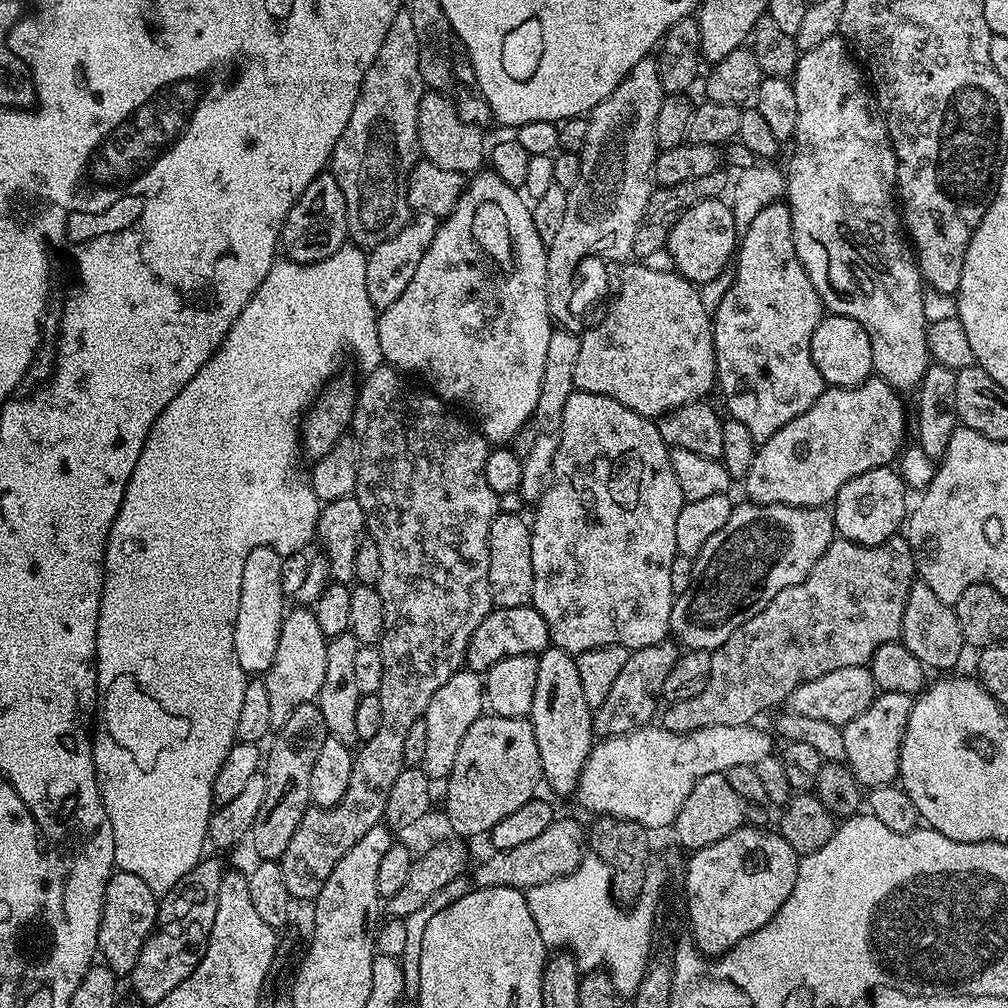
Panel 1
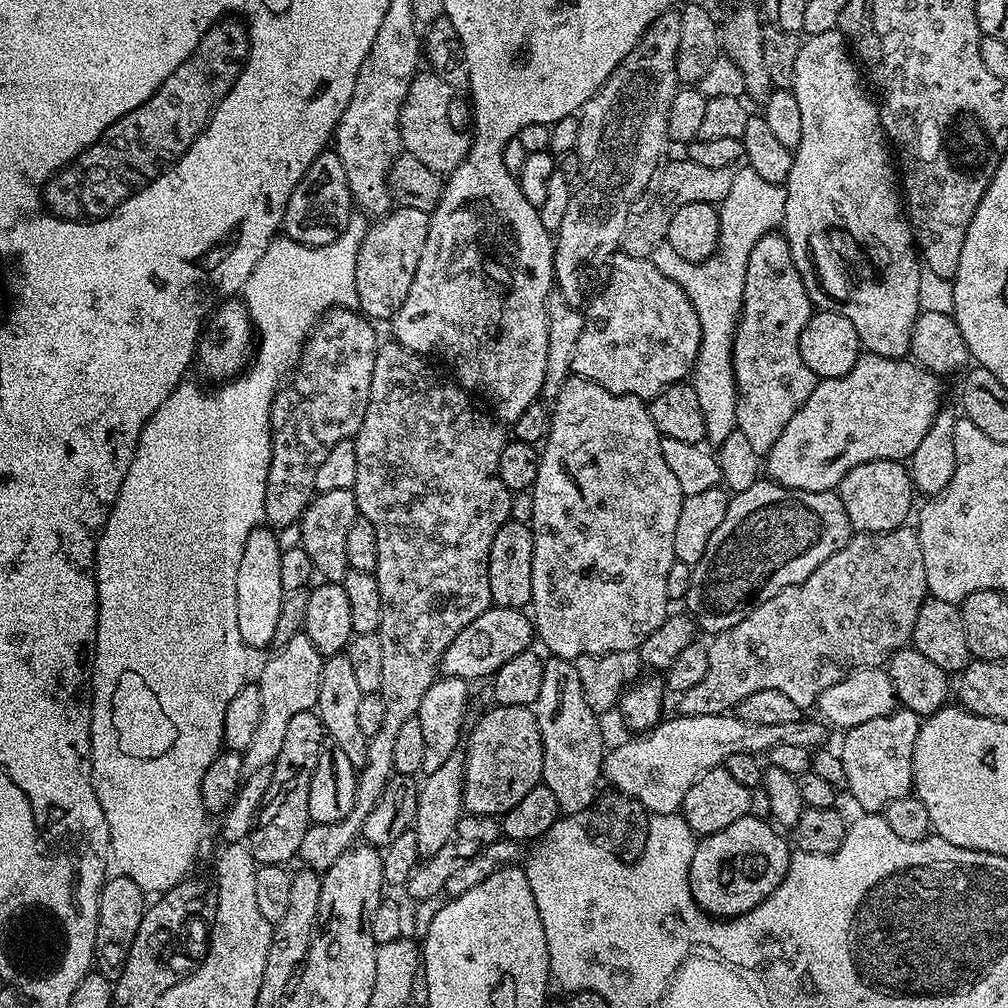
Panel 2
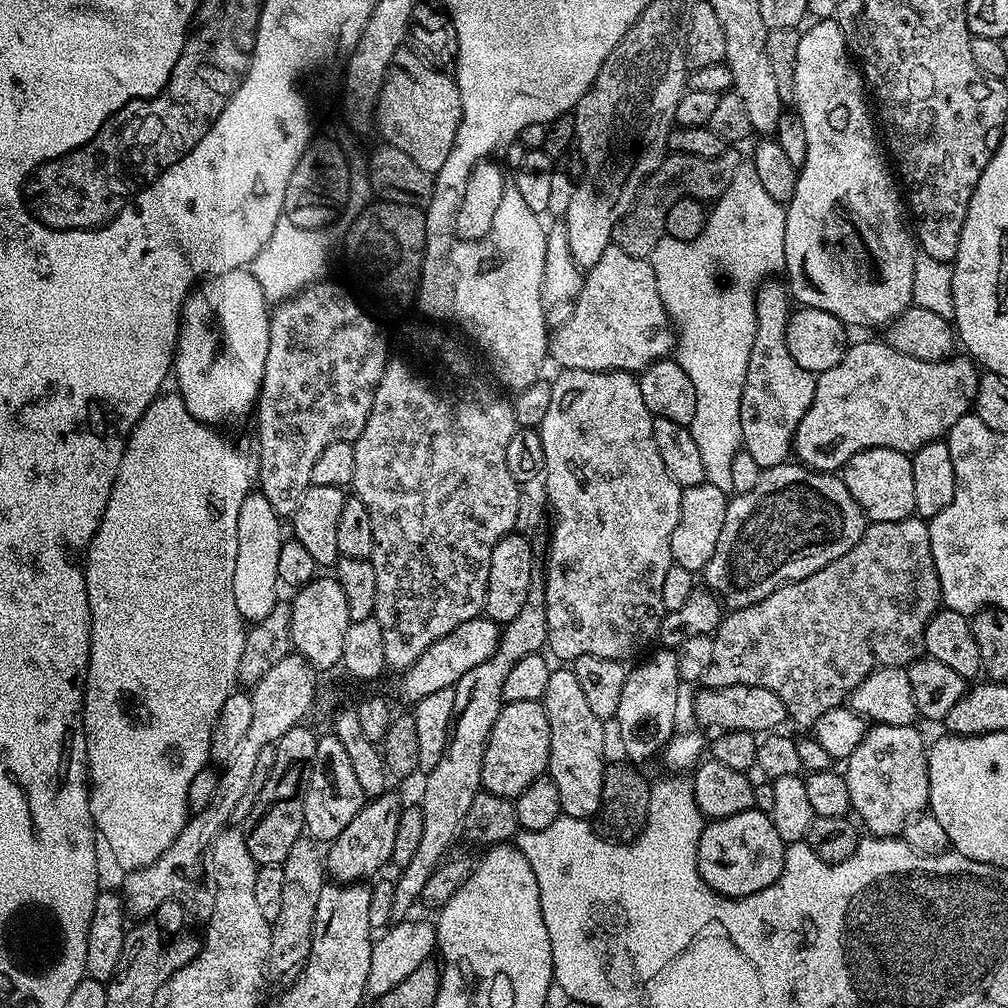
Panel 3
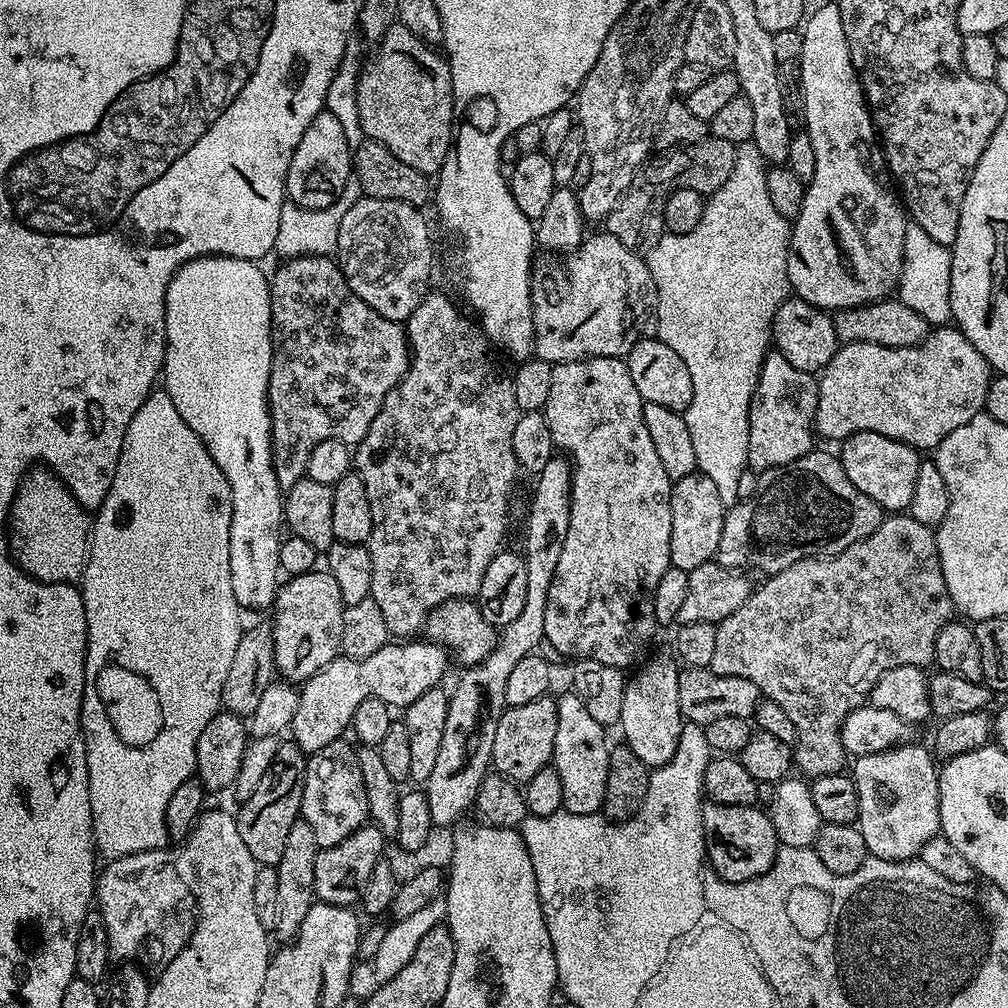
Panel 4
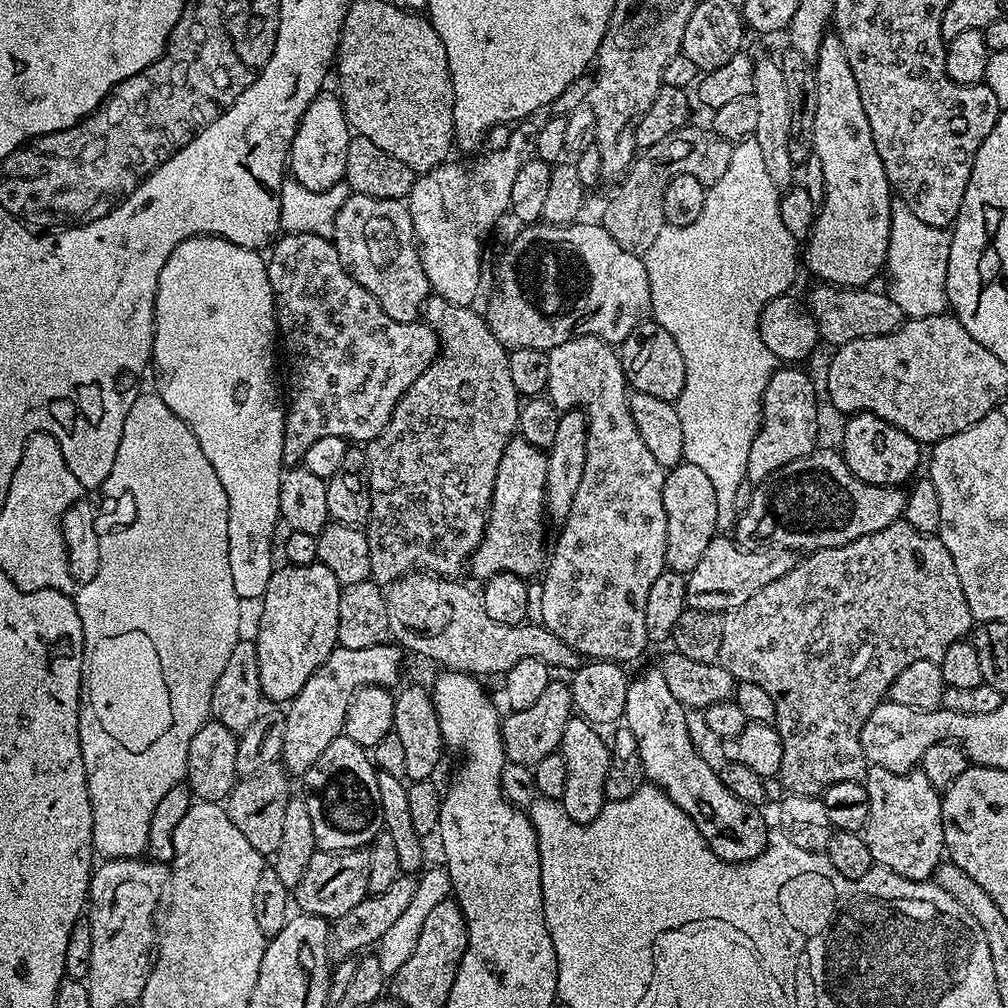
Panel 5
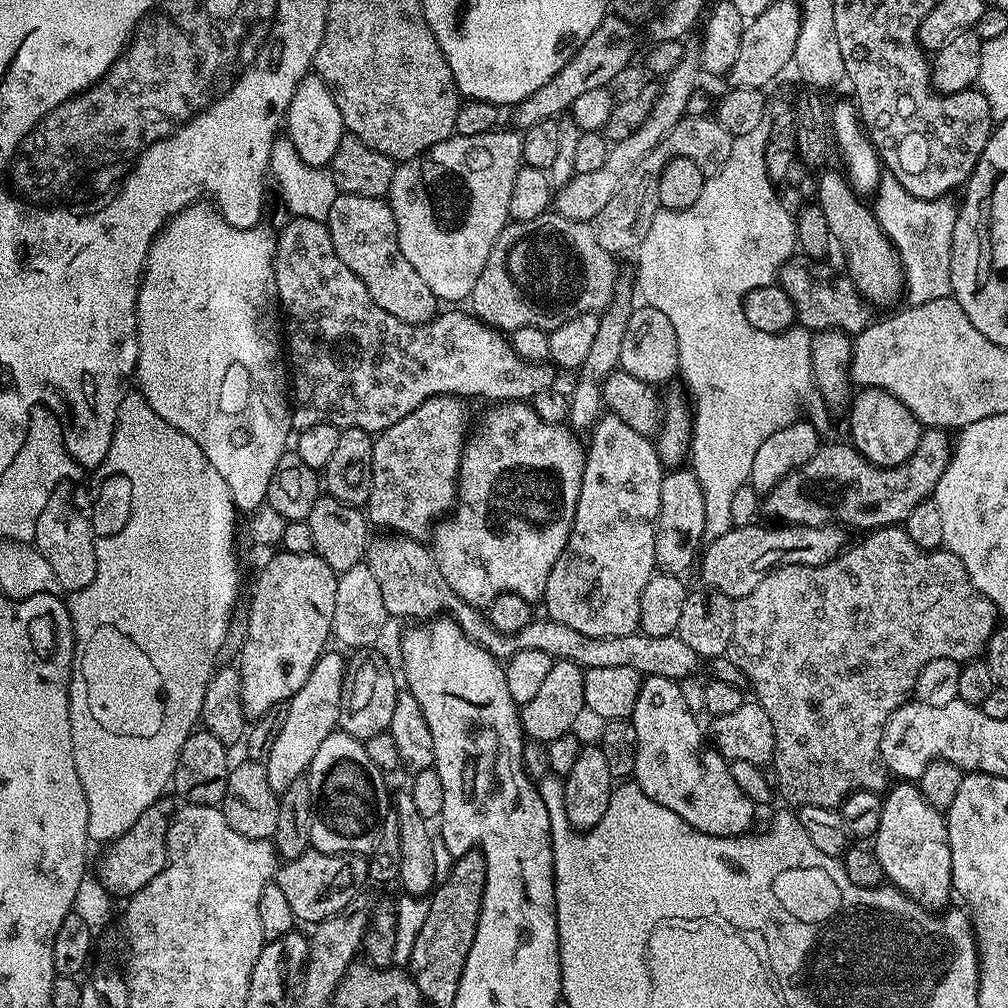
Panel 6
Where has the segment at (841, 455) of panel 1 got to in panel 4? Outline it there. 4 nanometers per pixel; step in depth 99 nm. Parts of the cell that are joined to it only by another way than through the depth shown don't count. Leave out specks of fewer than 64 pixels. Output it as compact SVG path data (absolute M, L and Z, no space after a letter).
M955 326L937 327L935 330L929 331L928 336L921 344L915 344L909 348L891 348L870 342L840 344L834 358L830 358L830 362L818 376L818 406L816 407L814 428L819 435L821 432L826 439L836 440L835 442L842 442L847 436L853 436L856 432L877 432L878 434L886 434L886 438L894 438L898 442L908 444L911 448L917 450L925 450L924 448L934 450L940 445L942 438L946 438L946 434L954 434L954 430L958 430L958 426L966 426L966 422L970 422L970 418L974 418L979 412L984 411L986 394L993 379L994 373L991 366L986 362L986 358L982 358L982 354L978 350L974 350L972 343Z

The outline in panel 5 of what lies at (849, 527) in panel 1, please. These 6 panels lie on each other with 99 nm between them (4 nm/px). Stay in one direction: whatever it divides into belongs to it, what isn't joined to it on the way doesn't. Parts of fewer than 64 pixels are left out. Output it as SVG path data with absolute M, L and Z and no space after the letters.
M857 412L845 420L848 421L844 424L842 455L846 466L850 466L854 475L862 478L862 482L878 486L887 484L904 486L917 475L916 467L920 464L920 451L922 451L920 441L910 438L910 434L878 418L872 412Z

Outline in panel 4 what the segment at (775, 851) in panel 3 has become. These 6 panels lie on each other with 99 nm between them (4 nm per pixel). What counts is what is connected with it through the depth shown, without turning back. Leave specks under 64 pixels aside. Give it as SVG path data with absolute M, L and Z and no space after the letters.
M705 803L702 807L704 841L708 863L722 879L732 884L758 878L770 870L776 857L778 841L767 811L760 806L726 806Z

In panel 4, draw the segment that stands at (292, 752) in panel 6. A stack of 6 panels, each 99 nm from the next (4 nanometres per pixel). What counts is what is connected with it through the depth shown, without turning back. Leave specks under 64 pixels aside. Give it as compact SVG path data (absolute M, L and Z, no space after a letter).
M420 638L411 642L386 643L382 650L361 660L337 655L309 680L303 681L299 689L298 710L294 710L290 725L291 739L305 754L322 750L322 746L330 746L330 742L341 739L351 729L354 710L358 710L358 705L366 702L366 698L382 698L382 702L396 710L407 708L414 698L420 698L426 690L441 683L448 660L450 664L447 648Z

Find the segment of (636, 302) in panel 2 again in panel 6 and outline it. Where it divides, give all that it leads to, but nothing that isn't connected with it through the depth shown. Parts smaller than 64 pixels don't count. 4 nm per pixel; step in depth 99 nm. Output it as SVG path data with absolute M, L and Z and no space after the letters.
M555 212L544 213L526 223L510 222L491 248L486 266L482 266L482 274L470 297L471 311L485 324L491 324L505 334L511 334L526 325L552 331L582 313L605 311L613 303L616 260L613 253L598 246L596 229L591 223L574 222Z

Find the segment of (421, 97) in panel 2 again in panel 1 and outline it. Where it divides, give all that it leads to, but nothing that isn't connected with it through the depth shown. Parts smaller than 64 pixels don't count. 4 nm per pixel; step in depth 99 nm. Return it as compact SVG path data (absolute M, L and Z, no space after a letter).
M425 91L418 106L418 138L423 159L442 166L442 170L454 170L465 174L475 174L485 167L486 146L485 133L473 124L462 122L451 95L442 92Z

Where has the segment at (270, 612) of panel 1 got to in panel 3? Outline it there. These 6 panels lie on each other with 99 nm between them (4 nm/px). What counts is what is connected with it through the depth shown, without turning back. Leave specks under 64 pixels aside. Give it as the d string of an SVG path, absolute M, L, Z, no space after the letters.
M250 494L242 502L242 510L238 514L238 562L234 562L234 606L238 606L238 614L246 622L255 622L266 618L270 610L278 603L278 550L282 543L280 536L282 518L274 514L268 499L261 494Z

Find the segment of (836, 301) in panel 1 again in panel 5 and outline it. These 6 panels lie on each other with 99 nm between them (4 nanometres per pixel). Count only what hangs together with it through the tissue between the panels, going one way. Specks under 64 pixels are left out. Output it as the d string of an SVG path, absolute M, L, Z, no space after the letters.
M835 34L825 35L820 49L814 57L816 69L816 97L818 106L814 110L814 142L812 151L822 162L824 199L819 201L816 221L812 233L802 248L802 260L817 277L817 281L834 284L838 288L863 288L871 285L872 279L887 265L888 243L890 242L891 208L894 199L892 185L886 178L882 158L874 146L870 122L866 110L862 110L862 94L846 62L846 50Z

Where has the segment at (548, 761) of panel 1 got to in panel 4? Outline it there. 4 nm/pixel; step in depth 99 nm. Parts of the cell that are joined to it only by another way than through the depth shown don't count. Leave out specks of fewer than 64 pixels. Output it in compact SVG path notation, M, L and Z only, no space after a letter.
M565 691L564 697L556 700L558 710L558 730L554 733L554 750L552 751L551 767L558 770L558 778L562 778L562 802L563 811L570 814L597 815L603 809L604 795L606 794L607 766L610 751L610 743L604 737L605 725L600 724L591 714L586 711L586 705L576 693Z

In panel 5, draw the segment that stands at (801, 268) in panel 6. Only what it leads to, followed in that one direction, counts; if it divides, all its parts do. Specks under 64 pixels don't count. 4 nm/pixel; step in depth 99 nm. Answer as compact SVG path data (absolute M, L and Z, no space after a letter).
M823 282L815 285L808 292L806 307L811 312L816 327L820 330L823 343L839 346L846 342L854 342L858 338L874 338L895 332L906 317L898 304L891 300L887 291L871 292L871 287L838 288L834 284Z

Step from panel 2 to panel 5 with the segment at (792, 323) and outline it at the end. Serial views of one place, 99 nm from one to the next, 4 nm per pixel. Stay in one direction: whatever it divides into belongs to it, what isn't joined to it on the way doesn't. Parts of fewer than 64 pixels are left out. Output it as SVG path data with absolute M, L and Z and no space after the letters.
M777 367L776 373L770 378L764 391L760 411L760 429L754 438L754 446L750 446L750 458L746 462L747 479L754 485L763 484L765 478L773 476L782 466L817 451L816 439L820 436L820 408L816 405L816 388L812 385L811 378L800 368L803 367Z

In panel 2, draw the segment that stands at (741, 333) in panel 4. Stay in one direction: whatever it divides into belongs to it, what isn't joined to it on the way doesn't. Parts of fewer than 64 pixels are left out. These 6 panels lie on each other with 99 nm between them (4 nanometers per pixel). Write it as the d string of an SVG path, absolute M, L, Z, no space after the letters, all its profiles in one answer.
M747 166L737 167L730 194L718 205L720 213L720 237L718 246L710 258L700 264L678 258L674 246L659 244L650 257L652 264L662 270L670 282L682 286L686 298L698 314L698 326L702 330L696 365L690 373L690 383L702 406L702 419L706 422L706 440L709 445L724 443L736 426L736 379L732 365L732 339L736 336L736 324L740 320L740 307L744 304L746 286L746 262L758 238L767 232L775 232L783 225L786 210L787 187L766 182Z

